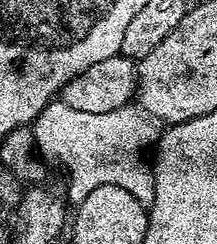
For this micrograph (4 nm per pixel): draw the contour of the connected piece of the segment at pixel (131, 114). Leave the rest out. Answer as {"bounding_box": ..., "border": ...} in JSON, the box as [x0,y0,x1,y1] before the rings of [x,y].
{"bounding_box":[31,101,159,205],"border":[[[50,101],[31,124],[36,150],[65,170],[65,179],[69,182],[67,199],[73,205],[81,203],[83,197],[87,197],[91,189],[99,189],[99,185],[119,185],[119,189],[127,189],[140,203],[152,203],[153,172],[145,154],[148,151],[150,154],[159,138],[157,127],[158,120],[132,106],[111,113],[82,113],[60,101]]]}

